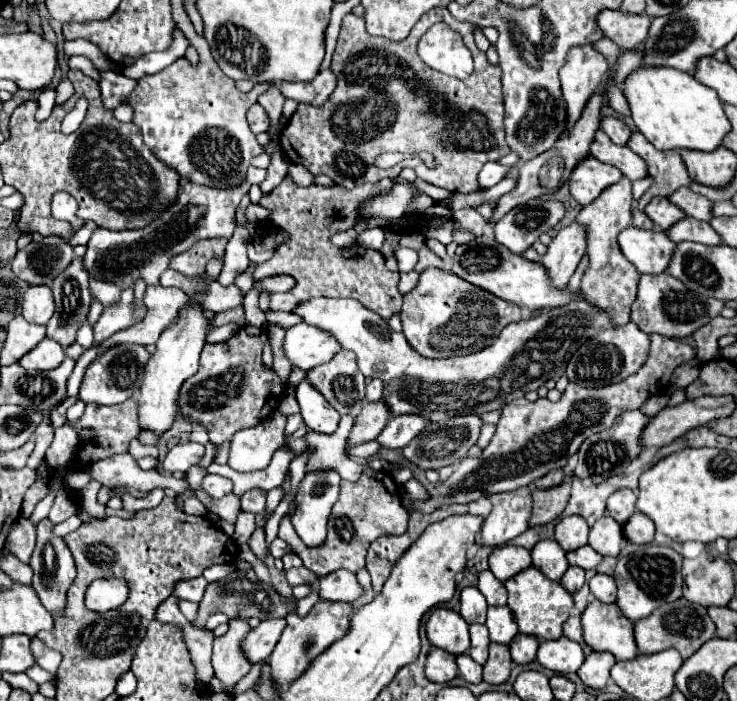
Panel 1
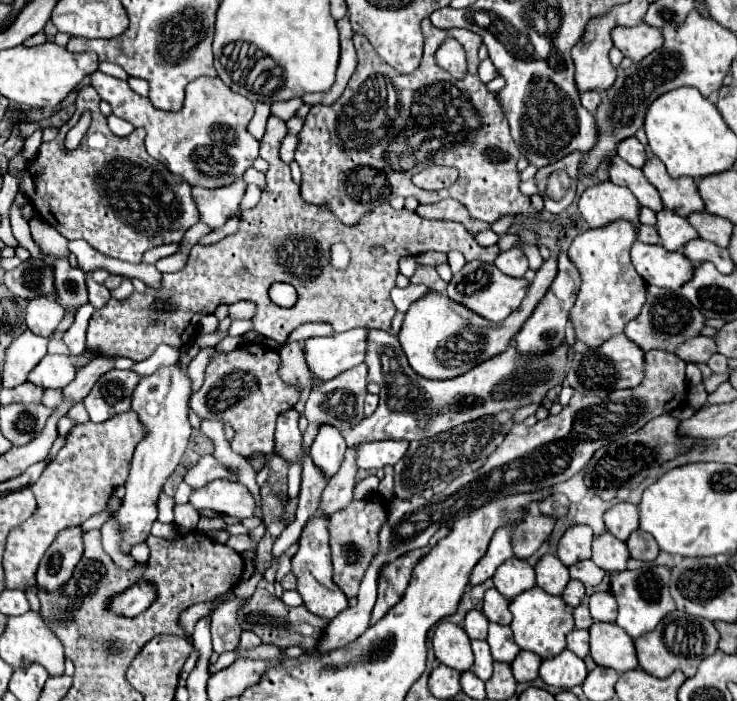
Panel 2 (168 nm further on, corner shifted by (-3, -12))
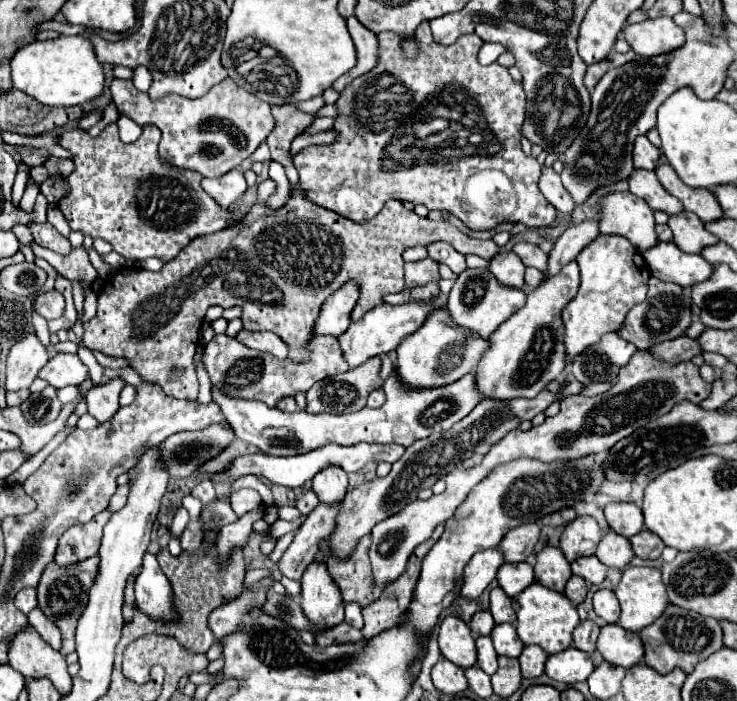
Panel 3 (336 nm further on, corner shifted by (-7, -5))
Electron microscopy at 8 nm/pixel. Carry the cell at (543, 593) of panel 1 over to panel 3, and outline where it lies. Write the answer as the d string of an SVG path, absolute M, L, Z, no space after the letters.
M535 581L515 597L515 603L517 603L515 627L519 639L525 645L539 645L549 655L571 647L571 633L579 623L579 615L573 601L569 601L563 593L555 593L553 589L547 589Z

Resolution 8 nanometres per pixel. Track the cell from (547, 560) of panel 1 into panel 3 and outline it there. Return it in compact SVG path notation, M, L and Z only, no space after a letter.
M545 547L537 555L535 577L541 585L549 589L555 589L559 593L565 589L565 583L571 577L571 567L559 547Z

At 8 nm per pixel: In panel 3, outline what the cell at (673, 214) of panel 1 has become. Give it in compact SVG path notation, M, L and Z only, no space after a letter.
M683 211L671 215L667 225L673 231L673 243L685 253L699 253L705 245L713 245L719 241L703 227L703 223L699 221L699 217L695 217L695 213Z

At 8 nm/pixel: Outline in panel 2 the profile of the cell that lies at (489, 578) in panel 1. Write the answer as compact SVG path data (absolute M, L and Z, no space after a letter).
M495 590L485 592L485 602L483 602L483 614L487 616L489 622L497 624L511 624L511 612L509 612L509 602Z

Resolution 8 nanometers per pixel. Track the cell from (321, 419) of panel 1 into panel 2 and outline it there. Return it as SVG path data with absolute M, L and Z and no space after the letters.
M323 426L319 428L315 442L311 444L311 460L329 480L343 464L345 450L347 446L343 444L343 436L339 436L339 430L335 426Z

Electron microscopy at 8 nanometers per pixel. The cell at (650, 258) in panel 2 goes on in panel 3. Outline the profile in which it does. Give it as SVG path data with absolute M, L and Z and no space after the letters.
M659 241L659 245L653 245L651 249L647 249L647 253L641 255L647 261L653 277L677 283L681 287L691 287L713 273L713 265L707 263L701 255L683 253L673 243Z

